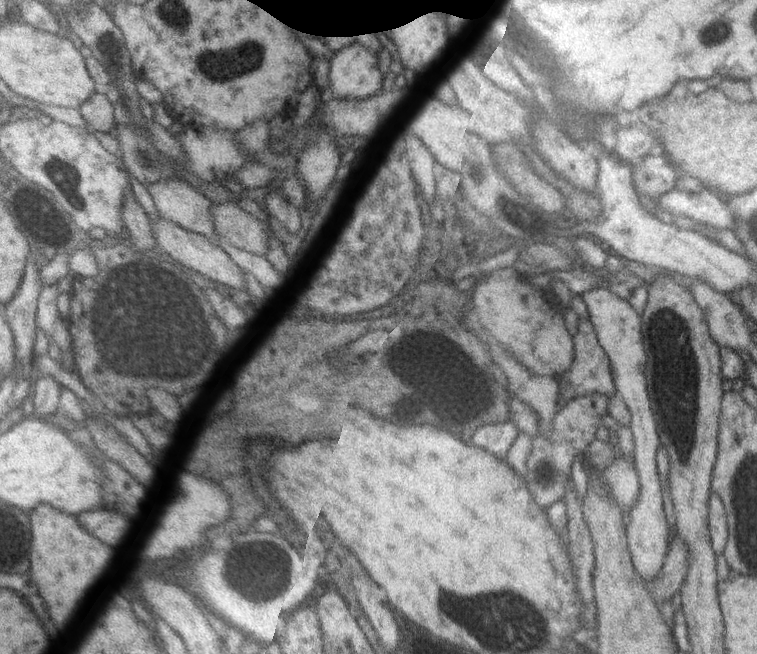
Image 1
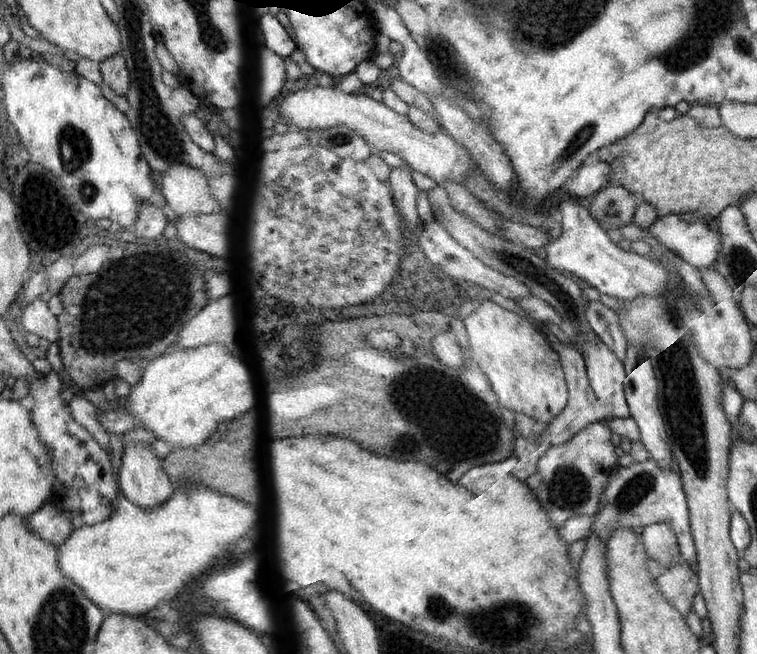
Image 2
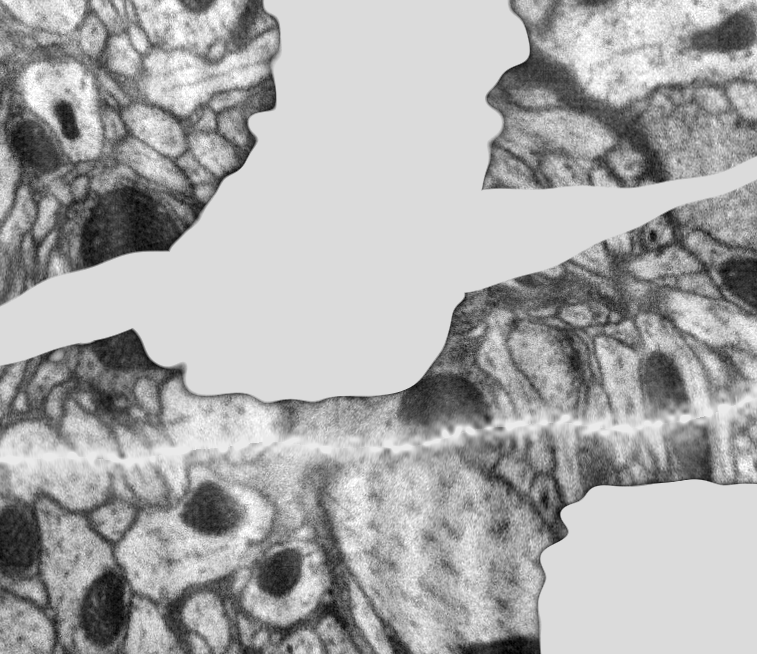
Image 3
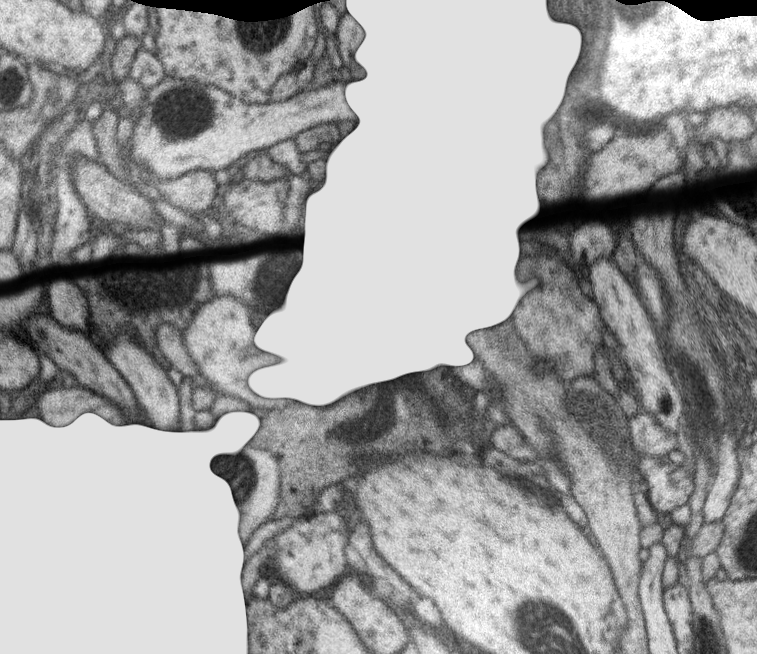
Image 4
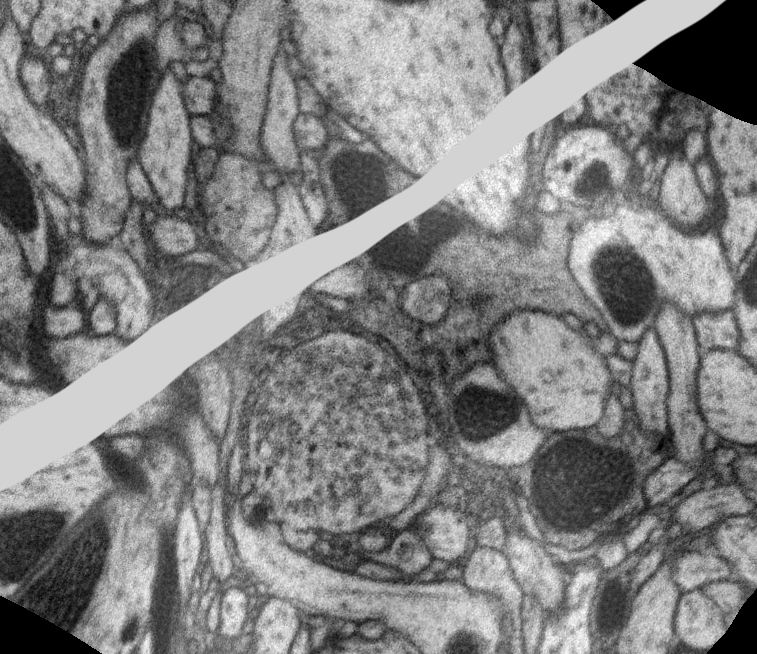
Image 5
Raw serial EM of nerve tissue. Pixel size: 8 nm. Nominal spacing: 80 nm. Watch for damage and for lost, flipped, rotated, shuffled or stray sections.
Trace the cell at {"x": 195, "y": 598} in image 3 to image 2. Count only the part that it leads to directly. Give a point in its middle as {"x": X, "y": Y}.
{"x": 235, "y": 644}

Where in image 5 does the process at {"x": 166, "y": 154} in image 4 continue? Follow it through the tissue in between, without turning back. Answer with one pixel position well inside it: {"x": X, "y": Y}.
{"x": 462, "y": 629}

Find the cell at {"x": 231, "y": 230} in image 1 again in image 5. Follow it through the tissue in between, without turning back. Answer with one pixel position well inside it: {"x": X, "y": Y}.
{"x": 443, "y": 528}

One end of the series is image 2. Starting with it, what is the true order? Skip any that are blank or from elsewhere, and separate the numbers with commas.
2, 1, 3, 5, 4

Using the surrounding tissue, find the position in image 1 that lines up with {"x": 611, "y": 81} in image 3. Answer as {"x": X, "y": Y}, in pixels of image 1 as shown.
{"x": 627, "y": 69}

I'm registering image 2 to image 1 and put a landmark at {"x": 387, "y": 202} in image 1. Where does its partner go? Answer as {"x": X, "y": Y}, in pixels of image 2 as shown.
{"x": 371, "y": 210}

